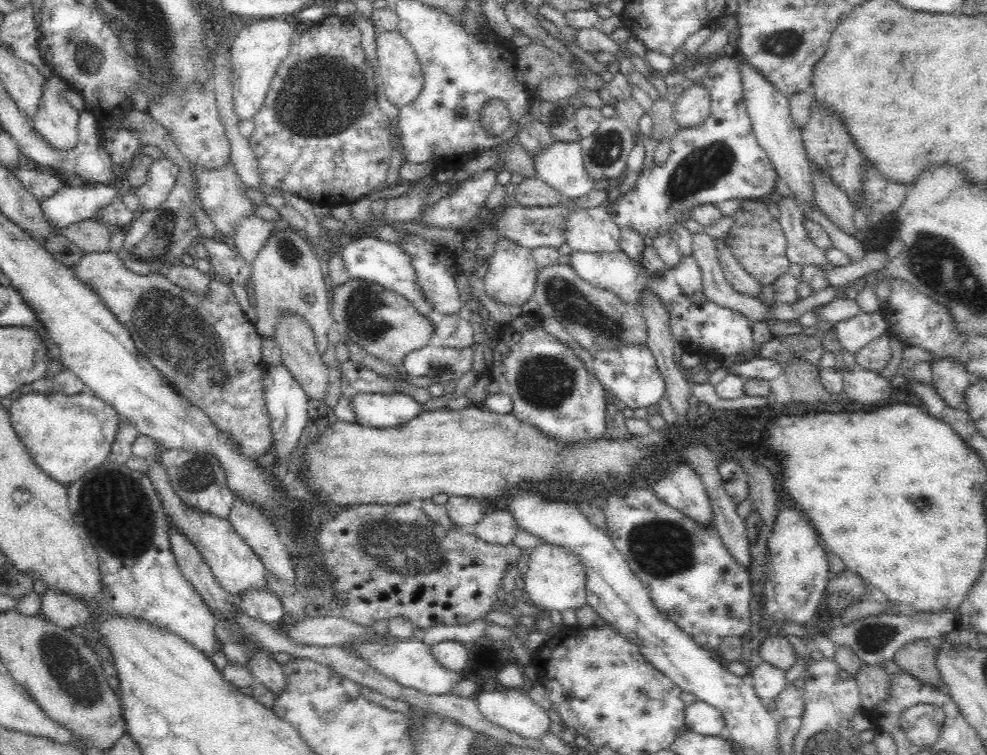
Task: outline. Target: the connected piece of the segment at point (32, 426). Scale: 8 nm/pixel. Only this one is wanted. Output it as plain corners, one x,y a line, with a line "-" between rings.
32,392
14,400
7,411
12,427
26,445
32,460
42,472
64,486
75,483
104,464
120,430
119,414
88,393

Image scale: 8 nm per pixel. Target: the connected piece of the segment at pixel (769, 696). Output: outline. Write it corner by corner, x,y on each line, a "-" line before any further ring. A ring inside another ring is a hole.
764,661
754,668
750,672
749,681
754,687
756,697
764,702
774,702
788,684
785,672

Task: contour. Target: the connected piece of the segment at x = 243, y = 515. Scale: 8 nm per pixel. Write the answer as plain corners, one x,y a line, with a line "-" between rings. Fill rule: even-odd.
235,496
235,501
228,519
236,534
242,537
244,542
258,555
258,559
260,559
268,574
276,576
276,578
284,581
284,583
290,583
296,586
294,584
296,580
295,569
290,561
286,543
279,536
276,527
274,527
274,523
270,519
266,519
266,515
260,509
244,503
240,497

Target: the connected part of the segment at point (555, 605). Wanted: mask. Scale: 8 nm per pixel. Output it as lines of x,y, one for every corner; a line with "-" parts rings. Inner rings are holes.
542,543
528,551
528,572
524,576
525,597
547,612
576,610
587,604
586,571
579,558
556,544

